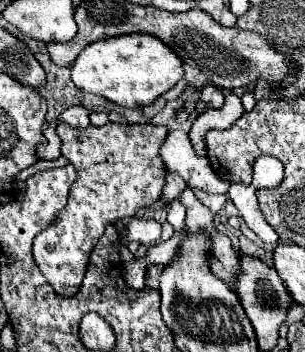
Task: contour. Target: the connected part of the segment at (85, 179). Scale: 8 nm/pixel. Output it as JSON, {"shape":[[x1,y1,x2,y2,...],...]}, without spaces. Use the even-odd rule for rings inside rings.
{"shape":[[59,123,61,155,77,169,77,181,71,187,69,203,59,213,59,219,41,231,35,241,35,263,59,295,75,295,83,281,89,253,103,235,105,225,117,219,125,221,137,215,139,209,153,205,165,187,165,167,159,159,159,147,167,137,167,127,151,124,107,123,103,127,73,129]]}

